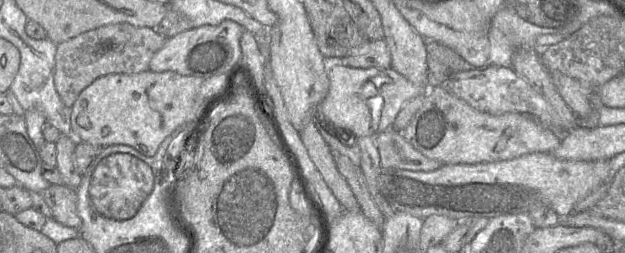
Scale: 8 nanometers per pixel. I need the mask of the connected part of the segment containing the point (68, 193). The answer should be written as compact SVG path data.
M51 184L41 194L49 206L54 220L67 227L81 228L82 220L77 210L76 189L66 185Z

